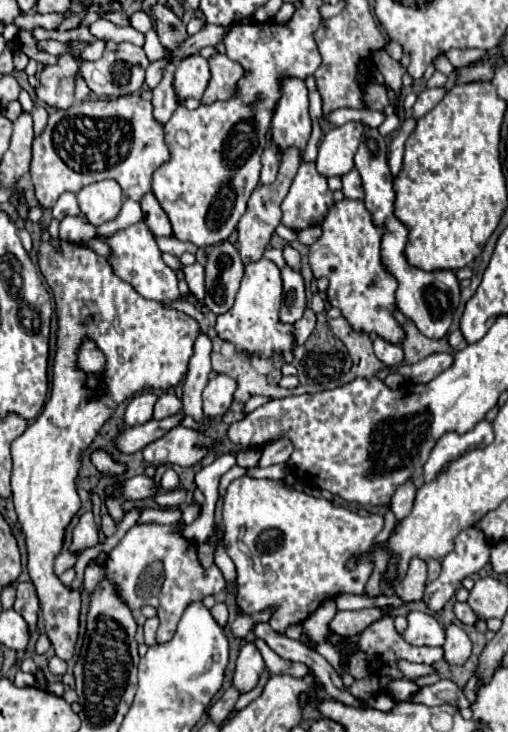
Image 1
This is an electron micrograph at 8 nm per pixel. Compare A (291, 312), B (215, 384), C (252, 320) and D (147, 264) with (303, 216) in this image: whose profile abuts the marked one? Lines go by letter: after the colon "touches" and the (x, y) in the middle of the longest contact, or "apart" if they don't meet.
A: apart
B: apart
C: apart
D: apart

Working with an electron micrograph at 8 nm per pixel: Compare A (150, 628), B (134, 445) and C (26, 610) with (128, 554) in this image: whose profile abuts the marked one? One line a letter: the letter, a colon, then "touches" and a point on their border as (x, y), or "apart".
A: touches (157, 629)
B: apart
C: apart

